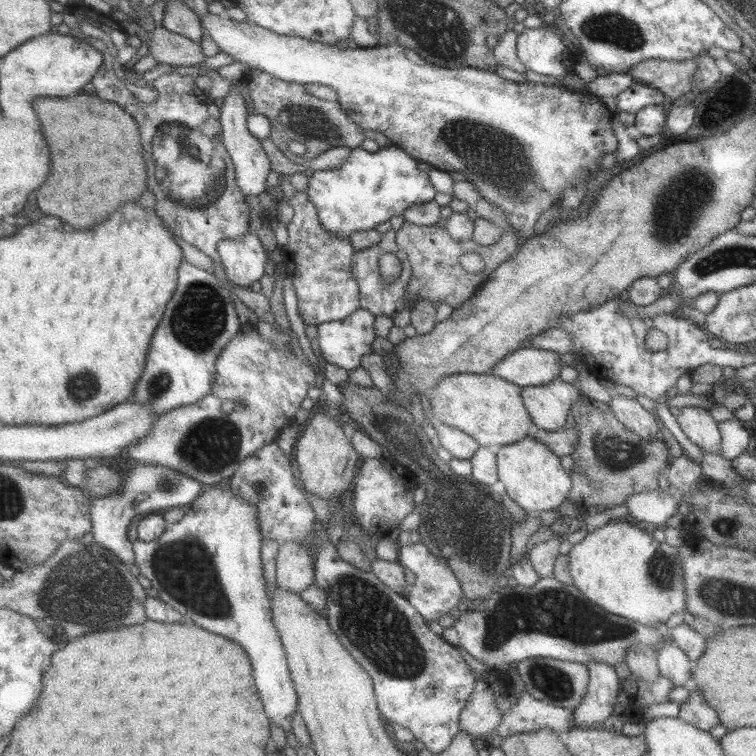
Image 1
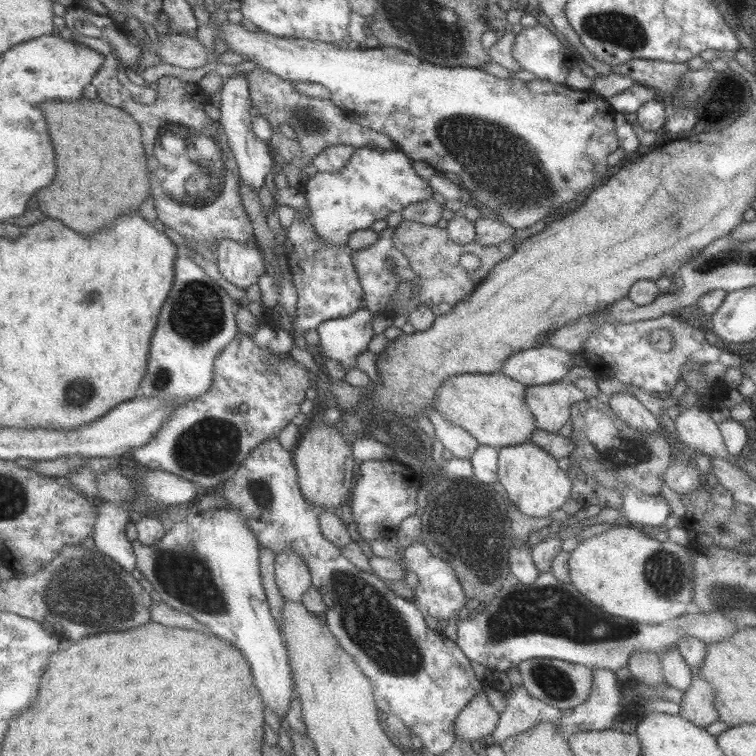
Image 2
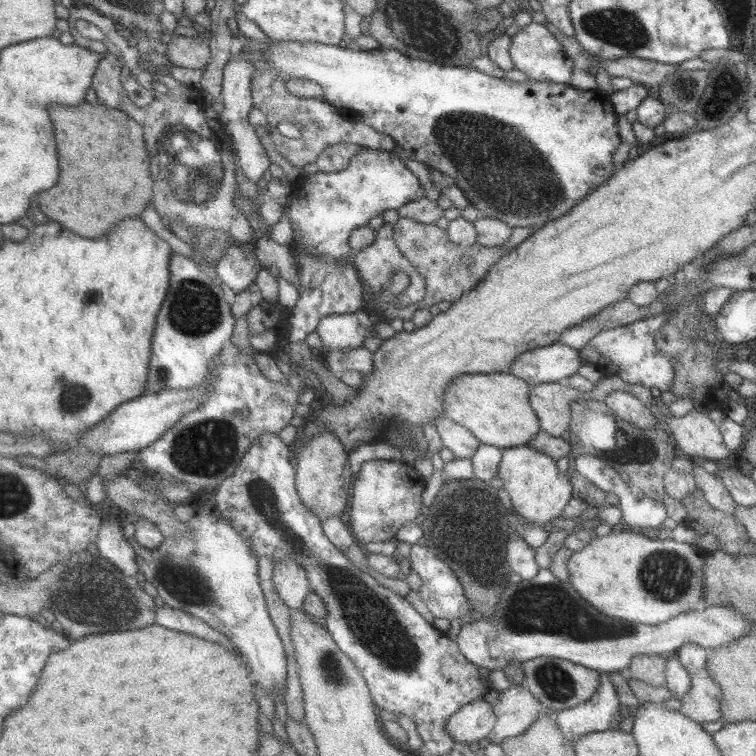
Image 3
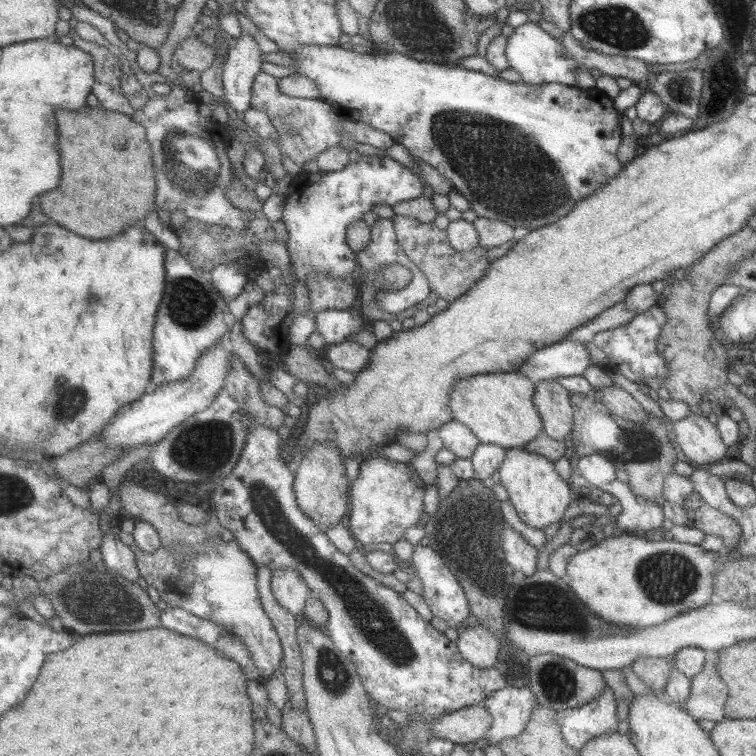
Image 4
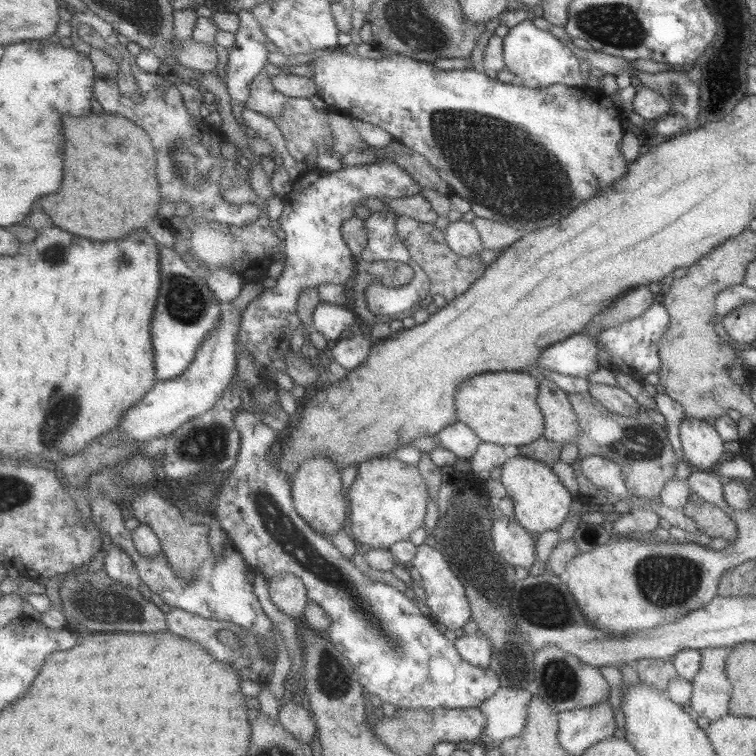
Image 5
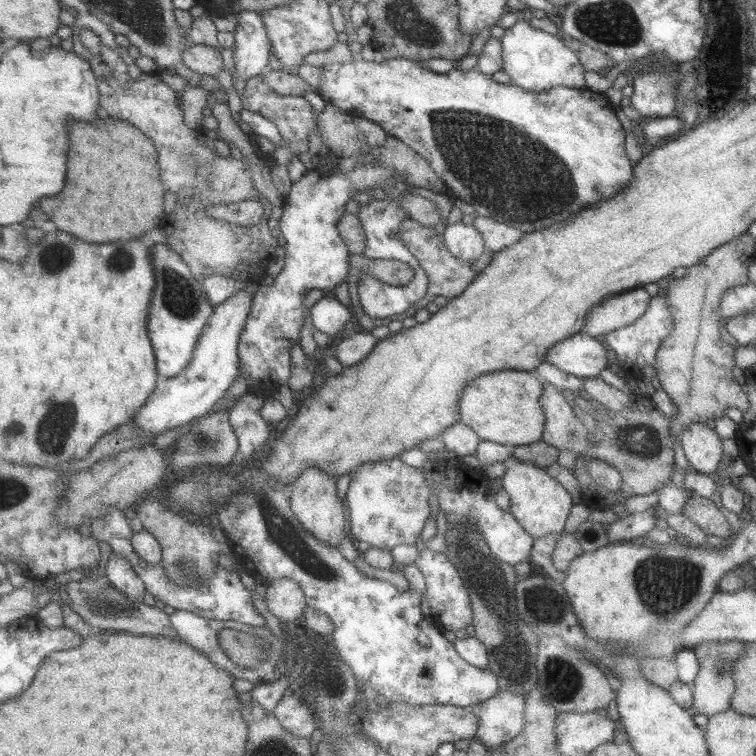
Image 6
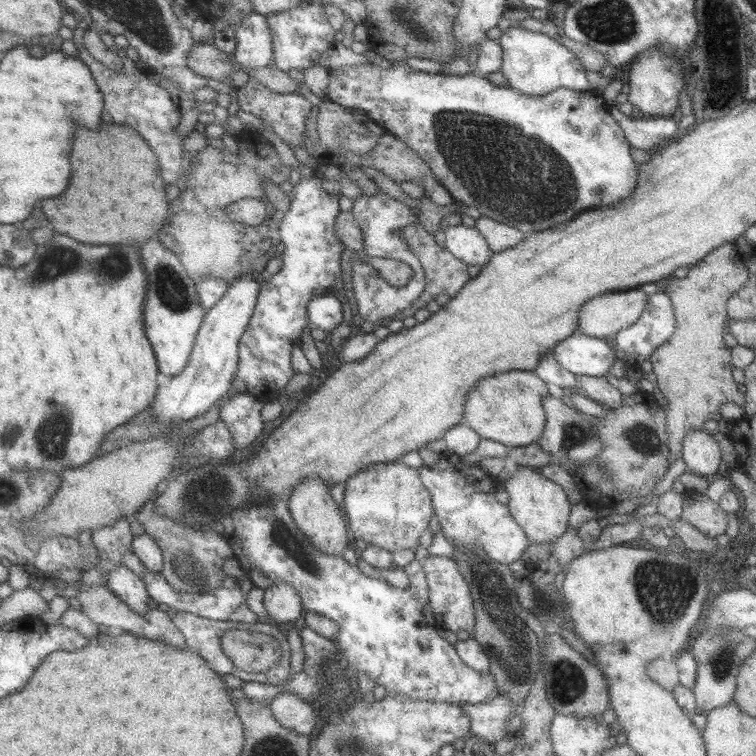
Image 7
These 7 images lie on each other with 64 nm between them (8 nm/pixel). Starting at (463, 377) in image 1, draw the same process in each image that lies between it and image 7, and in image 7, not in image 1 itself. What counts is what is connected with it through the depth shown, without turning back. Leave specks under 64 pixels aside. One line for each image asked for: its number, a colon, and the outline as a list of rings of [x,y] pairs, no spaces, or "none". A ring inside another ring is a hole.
2: [[[501,372],[461,374],[461,376],[453,376],[439,390],[435,410],[439,410],[451,424],[463,428],[479,446],[487,446],[499,452],[499,448],[529,442],[531,434],[537,430],[535,418],[525,406],[523,396],[525,396],[525,386],[521,382],[503,376]]]
3: [[[469,374],[451,382],[445,396],[445,416],[453,418],[471,436],[485,446],[499,450],[529,446],[535,434],[539,434],[539,418],[529,406],[531,386],[511,374]]]
4: [[[519,372],[481,374],[459,380],[451,394],[451,410],[455,422],[469,428],[479,444],[499,446],[503,450],[517,450],[543,434],[543,422],[535,410],[533,398],[535,384]]]
5: [[[495,372],[487,376],[473,376],[463,382],[459,396],[455,396],[459,422],[465,424],[481,442],[509,448],[511,452],[533,444],[545,432],[545,418],[535,402],[539,392],[537,384],[539,380],[529,372]]]
6: [[[503,370],[475,378],[459,400],[461,422],[477,434],[479,440],[495,442],[499,446],[515,448],[541,440],[545,430],[545,414],[539,406],[543,394],[543,380],[533,372]]]
7: [[[503,372],[497,376],[483,378],[475,384],[471,394],[467,396],[465,418],[463,424],[471,428],[479,438],[503,444],[505,448],[521,448],[529,444],[537,444],[545,430],[545,412],[543,400],[547,398],[549,390],[543,380],[535,376],[535,372]]]

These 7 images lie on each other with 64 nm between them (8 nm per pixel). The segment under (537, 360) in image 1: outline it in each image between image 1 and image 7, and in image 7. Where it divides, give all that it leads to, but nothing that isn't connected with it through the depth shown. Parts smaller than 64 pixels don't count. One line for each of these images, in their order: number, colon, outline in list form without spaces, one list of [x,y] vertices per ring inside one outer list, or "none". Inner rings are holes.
2: [[[537,346],[511,356],[511,360],[503,364],[501,374],[527,388],[561,382],[573,366],[571,352],[555,346]]]
3: [[[555,342],[543,348],[523,352],[523,356],[519,356],[515,364],[511,364],[509,374],[527,382],[529,386],[537,386],[567,380],[569,376],[577,374],[581,366],[583,360],[577,348]]]
4: [[[563,340],[537,350],[527,364],[519,368],[519,374],[533,384],[541,380],[555,380],[559,376],[583,376],[585,368],[593,366],[585,344],[575,340]]]
5: [[[587,334],[569,336],[545,348],[529,374],[537,380],[543,378],[543,372],[559,372],[565,376],[587,380],[593,372],[601,368],[597,360],[597,350],[599,346],[595,338],[589,338]]]
6: [[[573,334],[555,344],[543,362],[559,368],[565,374],[585,378],[597,378],[607,368],[607,346],[601,338],[589,334]]]
7: [[[573,332],[551,350],[551,356],[563,370],[571,372],[573,376],[605,378],[609,368],[617,360],[613,352],[615,350],[609,340]]]

